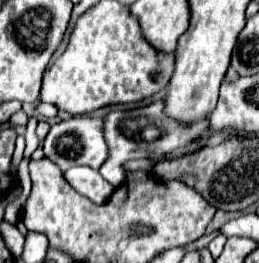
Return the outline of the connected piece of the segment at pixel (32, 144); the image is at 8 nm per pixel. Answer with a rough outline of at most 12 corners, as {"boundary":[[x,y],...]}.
{"boundary":[[28,120],[25,132],[26,147],[23,158],[30,158],[38,148],[36,135],[38,121]]}

